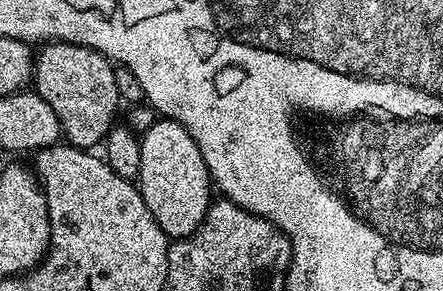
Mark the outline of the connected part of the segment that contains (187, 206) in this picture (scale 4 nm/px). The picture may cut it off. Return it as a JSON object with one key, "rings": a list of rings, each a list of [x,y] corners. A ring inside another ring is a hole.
{"rings":[[[156,119],[141,136],[141,170],[137,187],[149,214],[168,238],[188,236],[201,226],[207,207],[213,202],[213,181],[197,150],[197,142],[189,138],[189,130],[176,120]]]}

